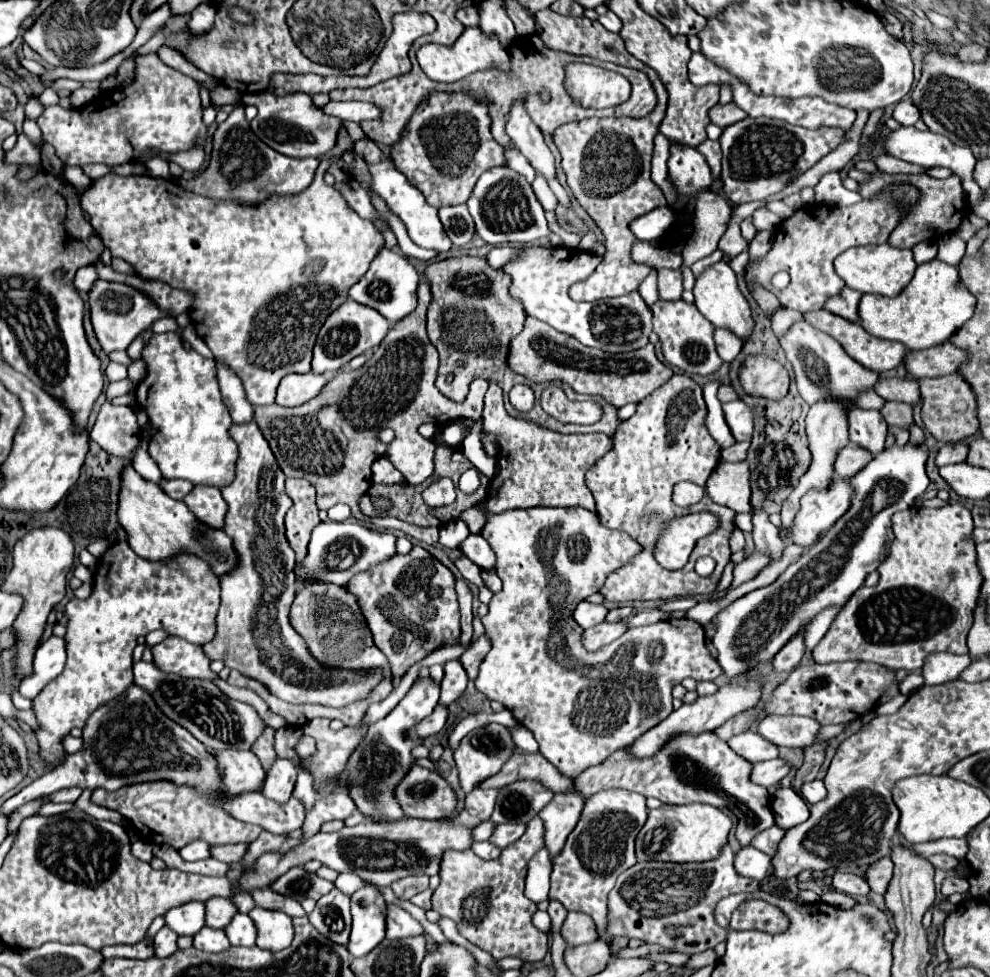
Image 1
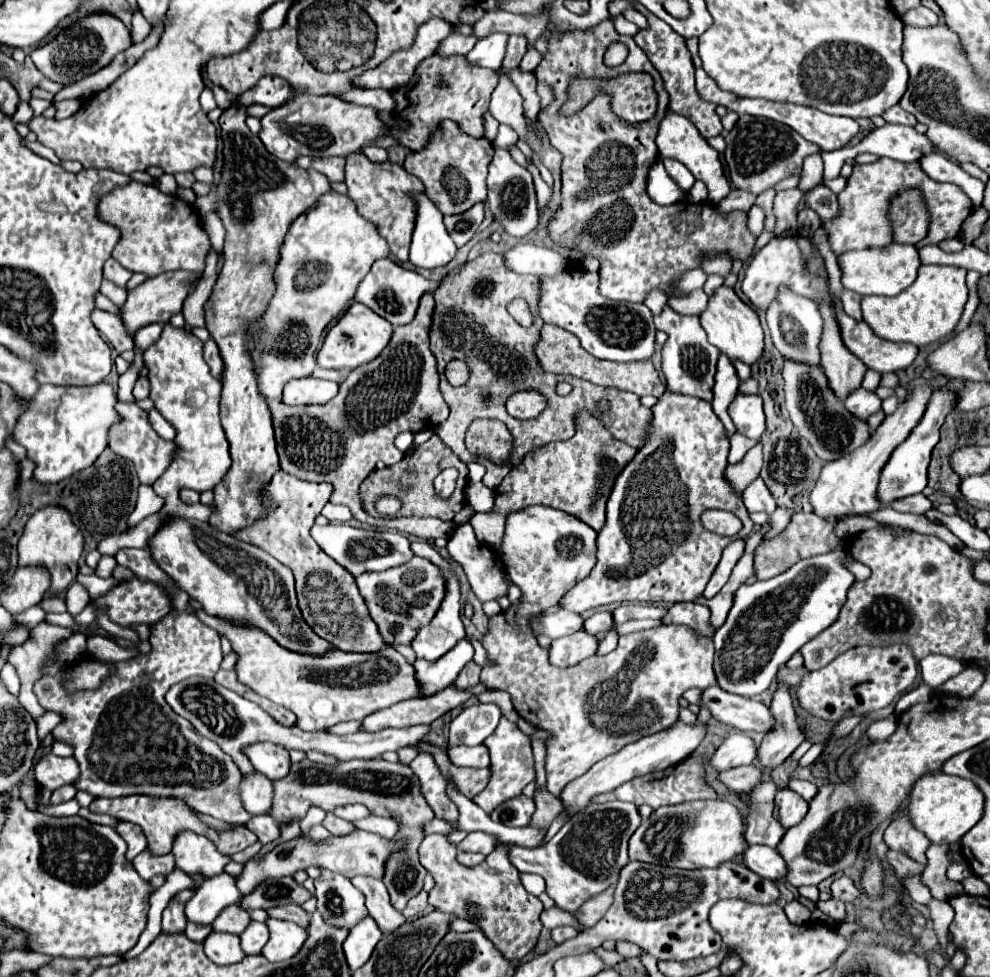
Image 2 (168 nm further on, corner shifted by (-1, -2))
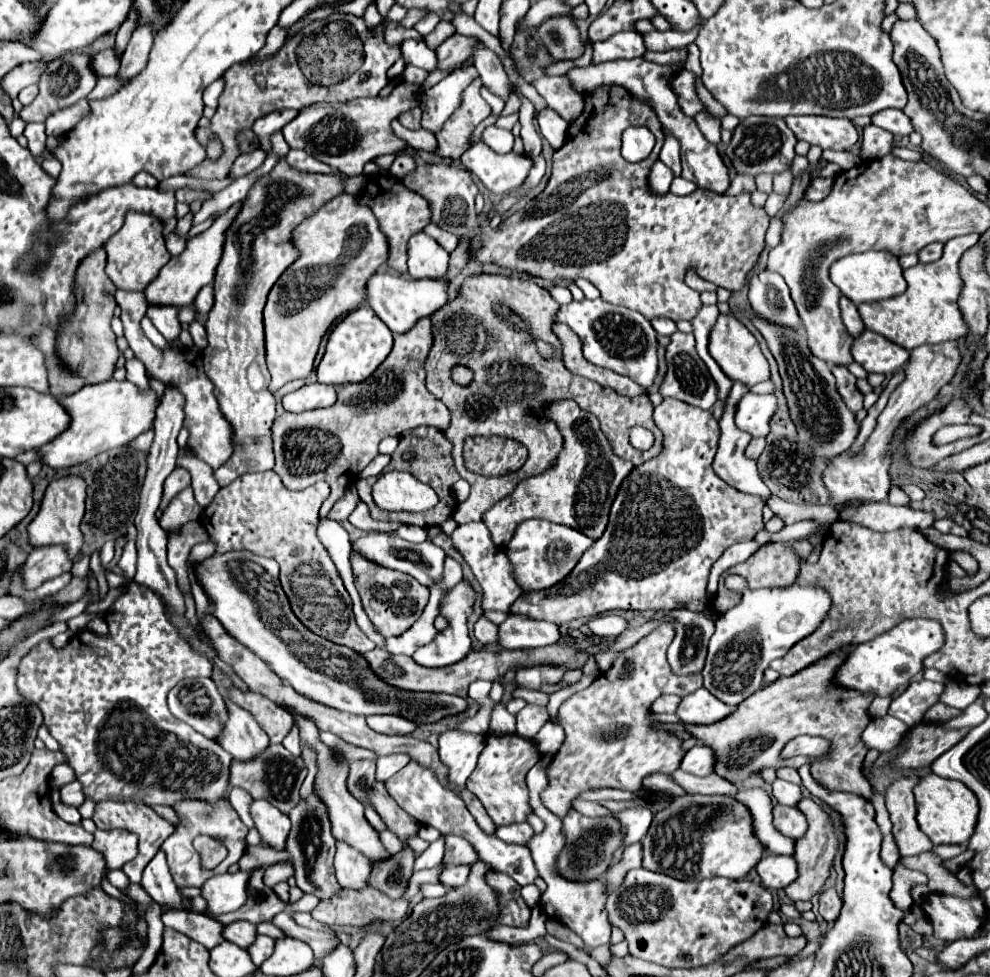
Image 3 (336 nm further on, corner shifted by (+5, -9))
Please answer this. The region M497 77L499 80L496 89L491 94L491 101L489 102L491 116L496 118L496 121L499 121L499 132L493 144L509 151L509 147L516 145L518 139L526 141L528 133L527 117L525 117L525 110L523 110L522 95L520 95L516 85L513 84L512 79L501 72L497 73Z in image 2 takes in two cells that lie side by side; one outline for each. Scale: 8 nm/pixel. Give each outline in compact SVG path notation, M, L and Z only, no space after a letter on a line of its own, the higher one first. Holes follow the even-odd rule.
M498 72L497 77L499 80L489 102L491 116L496 118L499 123L512 126L519 139L526 141L528 125L525 110L523 110L522 95L509 76Z
M499 123L499 132L495 140L493 141L493 144L495 144L495 146L499 146L499 148L509 151L509 147L513 147L513 145L516 145L516 141L518 139L519 136L516 133L516 130L512 128L512 126Z

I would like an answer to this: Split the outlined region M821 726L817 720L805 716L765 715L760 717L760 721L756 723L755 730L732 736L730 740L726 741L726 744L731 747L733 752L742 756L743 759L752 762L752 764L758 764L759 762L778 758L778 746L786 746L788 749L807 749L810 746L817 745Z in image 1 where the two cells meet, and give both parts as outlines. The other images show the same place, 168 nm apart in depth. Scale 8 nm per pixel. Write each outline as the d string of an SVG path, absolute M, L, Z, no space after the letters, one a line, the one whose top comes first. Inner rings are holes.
M765 715L756 723L755 731L764 739L788 749L807 749L817 745L821 724L805 716Z
M755 730L732 736L730 740L726 741L726 744L731 747L733 752L752 764L772 760L779 756L778 746L764 739L764 736Z

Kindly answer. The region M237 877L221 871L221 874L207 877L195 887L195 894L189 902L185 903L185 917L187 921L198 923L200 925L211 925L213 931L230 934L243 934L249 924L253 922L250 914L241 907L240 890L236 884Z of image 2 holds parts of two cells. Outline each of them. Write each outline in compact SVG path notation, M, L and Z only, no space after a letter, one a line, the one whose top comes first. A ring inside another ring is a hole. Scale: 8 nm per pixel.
M221 871L207 877L195 887L195 894L185 903L187 921L200 925L212 925L222 910L241 903L242 894L236 884L237 877Z
M232 905L222 910L219 917L212 922L213 931L230 934L243 934L249 924L253 922L250 914L241 905Z

